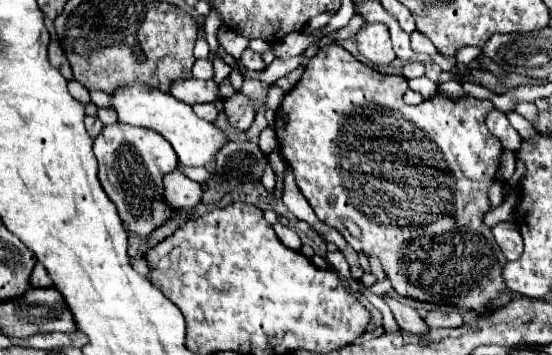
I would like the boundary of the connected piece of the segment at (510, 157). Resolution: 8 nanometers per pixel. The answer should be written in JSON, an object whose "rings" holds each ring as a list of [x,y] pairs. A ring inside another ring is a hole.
{"rings":[[[504,151],[504,155],[502,155],[502,163],[500,163],[498,181],[500,181],[500,179],[502,179],[502,181],[508,181],[508,179],[512,177],[514,169],[516,169],[516,157],[514,157],[514,153],[512,153],[512,151]]]}

